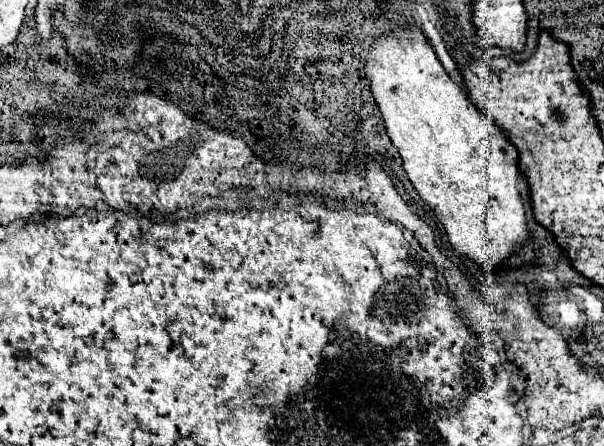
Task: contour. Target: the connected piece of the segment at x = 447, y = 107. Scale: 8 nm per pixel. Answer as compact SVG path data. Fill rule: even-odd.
M415 24L399 26L395 32L387 32L373 40L365 62L365 76L371 82L371 94L385 120L387 136L401 154L411 184L445 226L451 246L459 254L475 260L484 273L493 271L501 260L529 238L527 218L515 182L519 174L517 150L509 136L467 98L457 82L453 82L433 46Z

